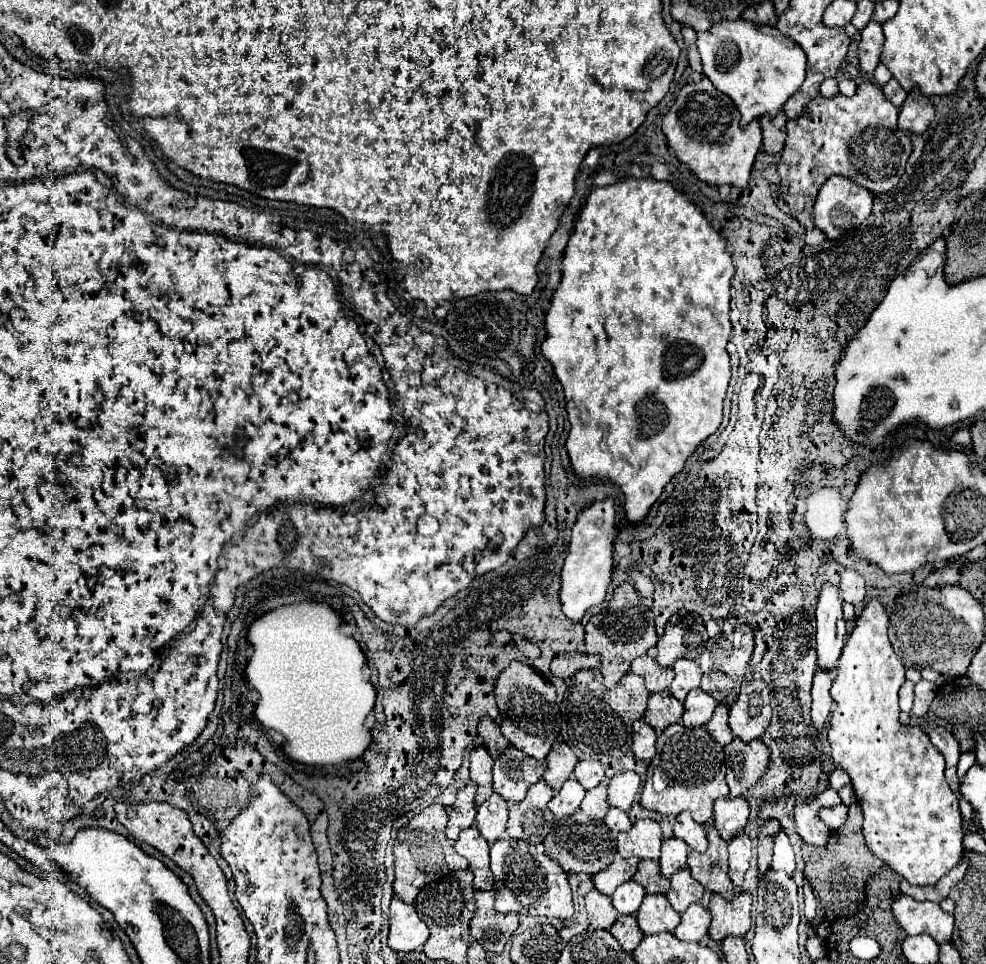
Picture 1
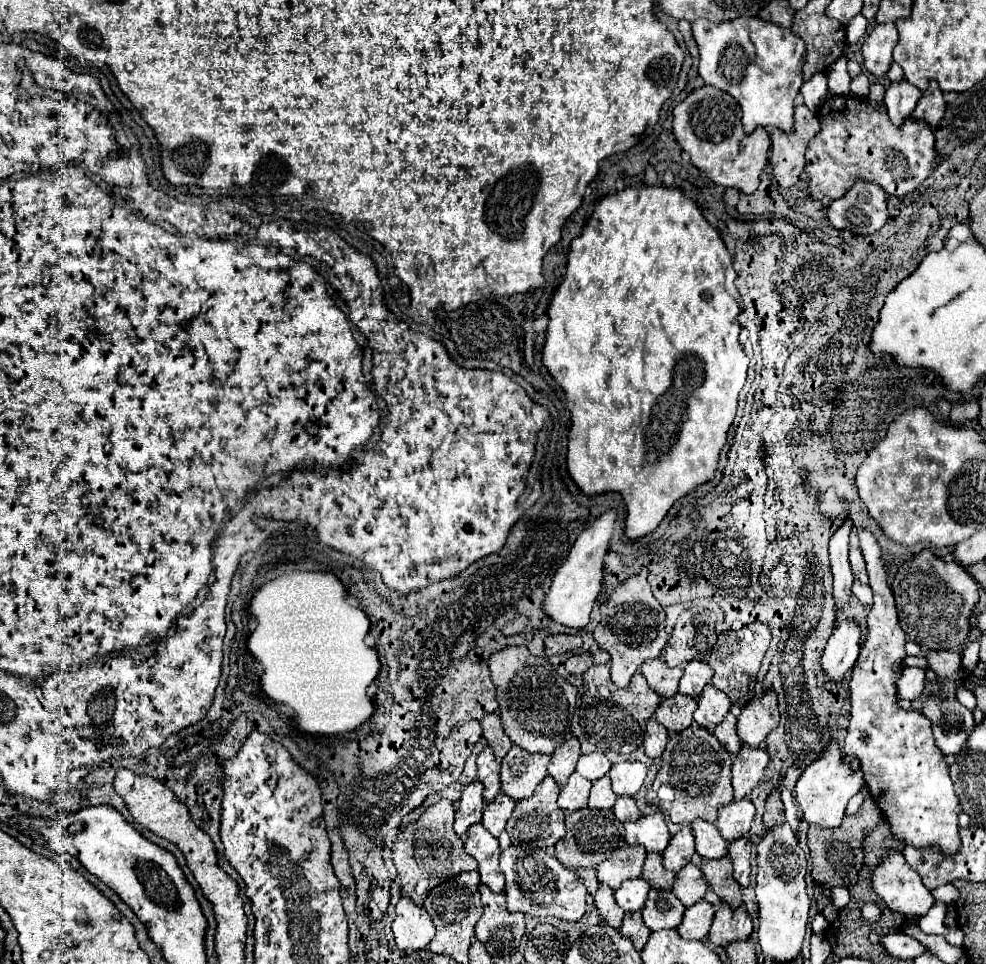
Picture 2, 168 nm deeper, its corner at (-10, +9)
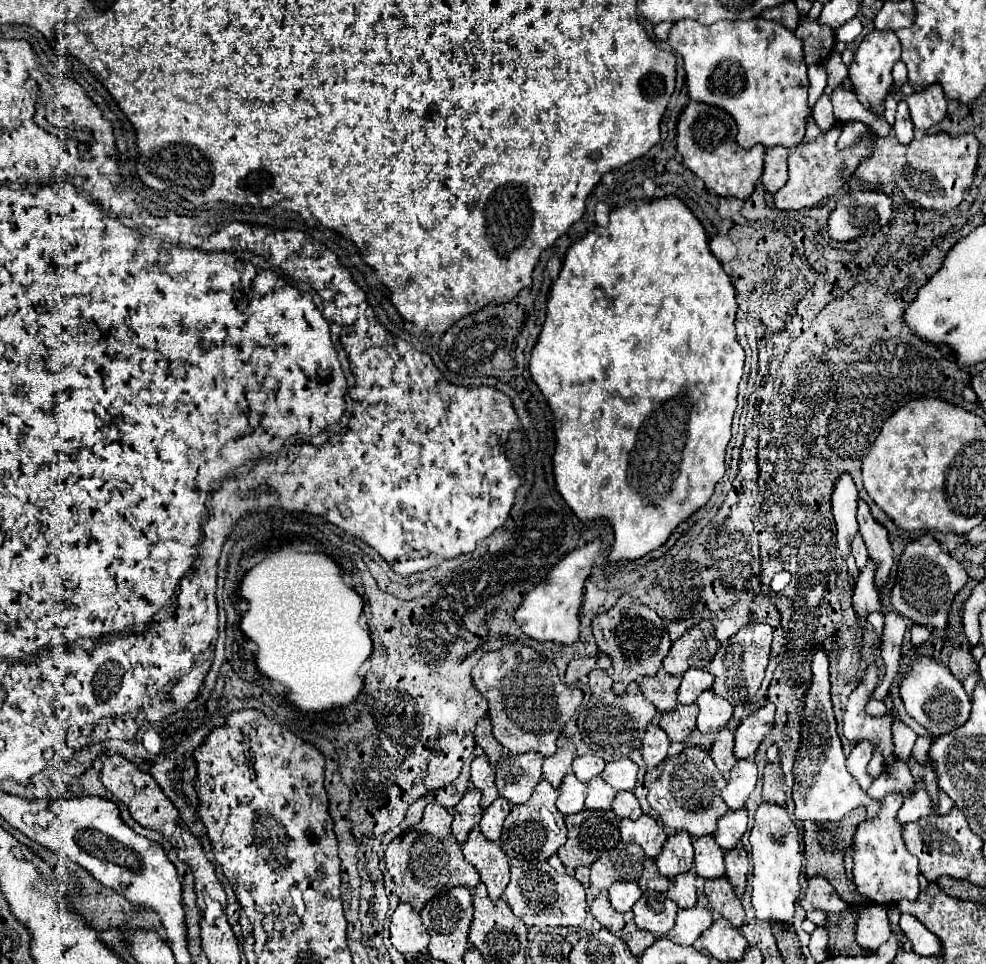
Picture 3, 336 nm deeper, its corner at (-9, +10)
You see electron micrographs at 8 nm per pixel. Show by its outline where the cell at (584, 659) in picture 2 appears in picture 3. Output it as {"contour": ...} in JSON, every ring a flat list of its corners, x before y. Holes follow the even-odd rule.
{"contour":[[580,659,580,661,574,661,568,665,568,671,566,671,566,679,568,683,576,683,580,677,588,675,592,669,596,669,596,663,592,663,594,659]]}

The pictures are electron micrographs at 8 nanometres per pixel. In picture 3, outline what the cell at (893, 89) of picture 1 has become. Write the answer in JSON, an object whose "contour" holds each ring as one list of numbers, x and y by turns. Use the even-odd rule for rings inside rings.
{"contour":[[900,101,900,103,898,103,894,133,896,133,896,139,898,139,902,145,908,145,908,143,914,139,914,125,912,125,912,121,910,121,906,101]]}

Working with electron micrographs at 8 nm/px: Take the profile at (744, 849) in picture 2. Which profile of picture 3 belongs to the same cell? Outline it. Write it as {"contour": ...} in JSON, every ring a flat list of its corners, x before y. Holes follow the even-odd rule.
{"contour":[[736,847,726,853,726,879,732,883,734,893,738,897,744,895,746,889,746,875,748,875,748,853,744,847]]}

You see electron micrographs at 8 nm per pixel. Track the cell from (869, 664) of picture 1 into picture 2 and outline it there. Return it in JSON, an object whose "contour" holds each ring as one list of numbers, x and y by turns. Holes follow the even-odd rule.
{"contour":[[859,530,859,544,867,562,869,586,873,590,873,608,867,616,867,638,849,680,849,726,843,750,859,760,869,794,877,802,883,818,889,822,897,840,919,850,937,848,943,856,959,852,959,814,961,804,953,790,949,764,937,748,931,722,915,712,903,710,897,698,897,680,901,678,905,652,905,634,897,622,897,610,877,540,867,530]]}

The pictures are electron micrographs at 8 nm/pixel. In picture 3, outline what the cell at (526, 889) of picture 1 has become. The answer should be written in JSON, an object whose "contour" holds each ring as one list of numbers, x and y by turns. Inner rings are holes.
{"contour":[[510,861,512,879,502,893,502,899,510,905,512,913,524,921,526,927,580,927,586,919,586,893,580,881,570,875,556,873,548,861]]}

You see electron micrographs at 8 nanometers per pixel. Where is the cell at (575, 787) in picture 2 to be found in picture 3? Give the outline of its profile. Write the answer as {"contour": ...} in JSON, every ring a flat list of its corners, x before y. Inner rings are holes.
{"contour":[[568,771,560,785,560,797,556,801,558,811,566,817,574,815,584,809,584,799,586,799,586,785,578,781,572,771]]}

